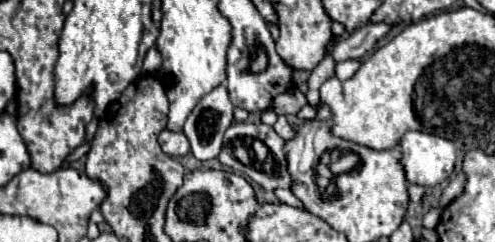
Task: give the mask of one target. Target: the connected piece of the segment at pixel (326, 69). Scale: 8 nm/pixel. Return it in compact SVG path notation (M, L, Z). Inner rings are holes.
M345 33L341 35L341 37L337 37L333 43L331 43L331 47L329 47L329 51L327 51L327 57L311 71L311 77L309 77L309 93L307 93L307 103L309 105L313 105L313 107L321 107L321 101L319 101L319 87L321 87L321 83L325 83L329 77L333 77L335 75L335 61L333 61L333 57L331 57L331 49L335 47L335 43L339 41L339 39L343 39L343 37L347 37Z

